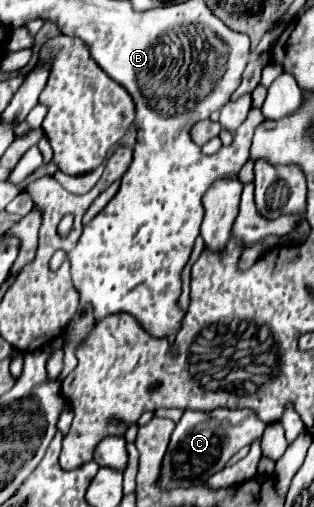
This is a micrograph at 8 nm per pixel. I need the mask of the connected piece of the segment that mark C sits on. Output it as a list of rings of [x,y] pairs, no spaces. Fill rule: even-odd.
[[[218,408],[210,414],[186,410],[172,432],[168,452],[162,460],[158,486],[162,490],[174,490],[180,486],[190,488],[196,484],[204,484],[212,474],[222,470],[226,466],[226,462],[240,448],[252,444],[254,440],[260,440],[264,428],[266,428],[266,424],[260,422],[252,410]]]

